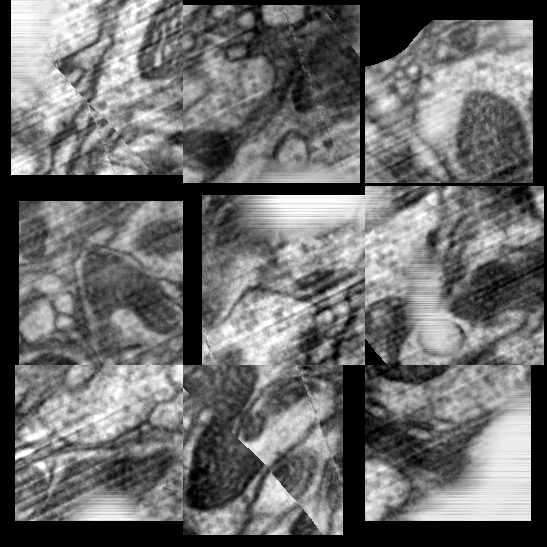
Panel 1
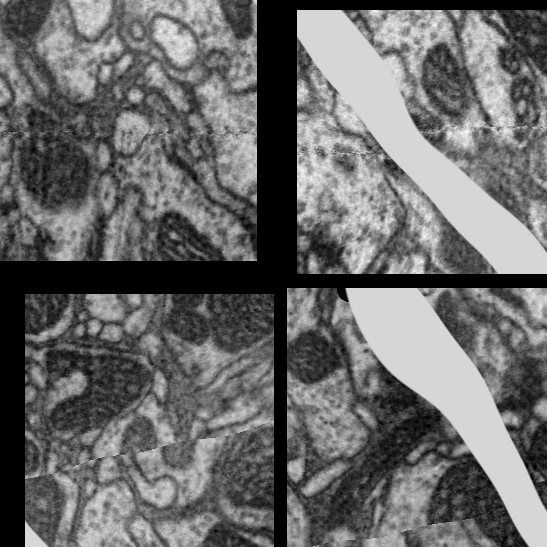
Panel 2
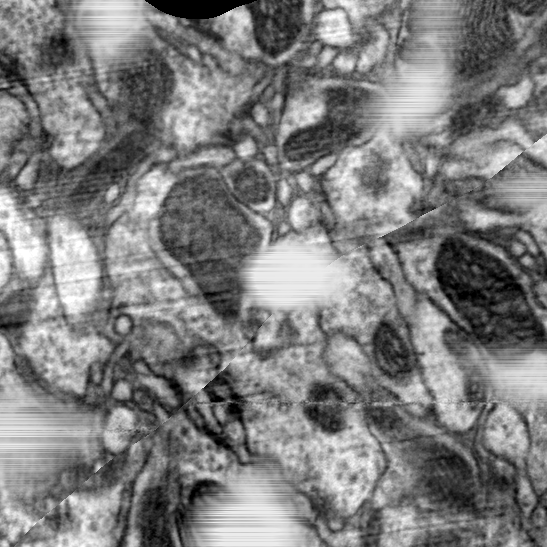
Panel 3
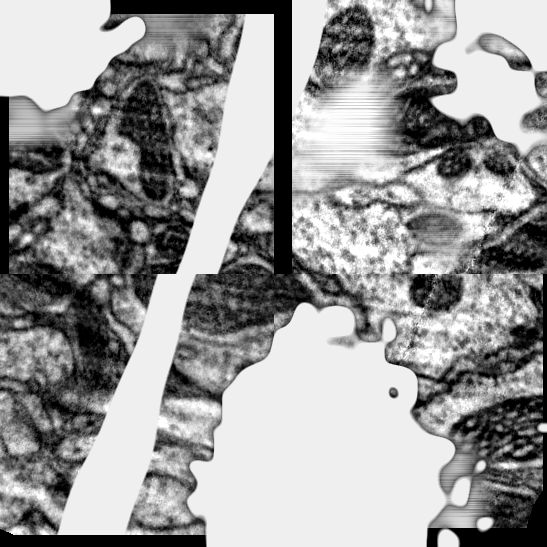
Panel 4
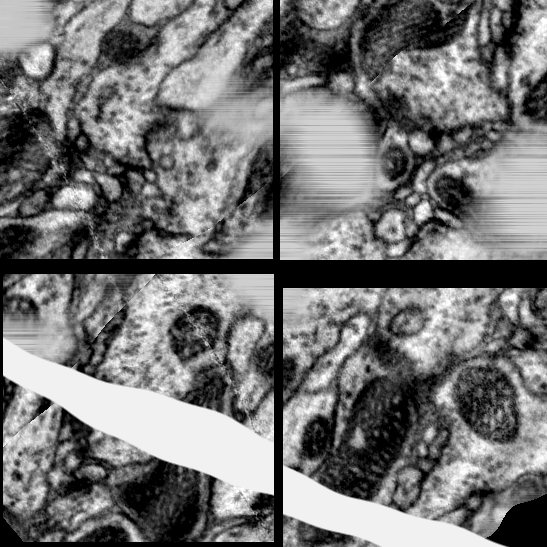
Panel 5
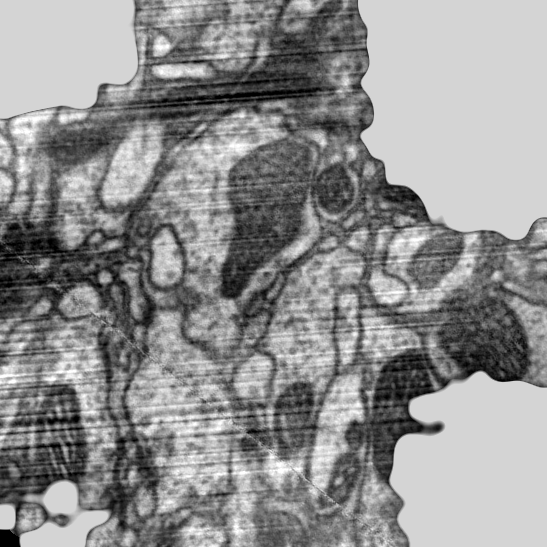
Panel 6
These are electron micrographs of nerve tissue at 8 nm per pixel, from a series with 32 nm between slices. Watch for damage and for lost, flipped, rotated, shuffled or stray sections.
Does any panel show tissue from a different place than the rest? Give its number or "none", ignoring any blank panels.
none

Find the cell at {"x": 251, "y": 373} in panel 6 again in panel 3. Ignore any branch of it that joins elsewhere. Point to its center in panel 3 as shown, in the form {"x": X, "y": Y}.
{"x": 344, "y": 356}

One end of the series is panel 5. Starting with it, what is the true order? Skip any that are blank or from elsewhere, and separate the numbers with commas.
5, 4, 3, 1, 2, 6

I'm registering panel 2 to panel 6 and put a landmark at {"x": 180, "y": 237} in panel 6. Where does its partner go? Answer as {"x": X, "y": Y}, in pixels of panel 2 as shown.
{"x": 173, "y": 16}

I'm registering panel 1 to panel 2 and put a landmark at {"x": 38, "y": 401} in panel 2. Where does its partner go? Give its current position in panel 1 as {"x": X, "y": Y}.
{"x": 154, "y": 348}

